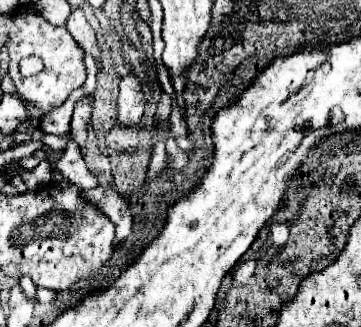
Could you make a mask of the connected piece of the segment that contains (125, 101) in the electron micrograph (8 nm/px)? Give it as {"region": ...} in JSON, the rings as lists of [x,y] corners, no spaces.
{"region":[[[124,76],[118,96],[118,122],[124,126],[136,126],[144,112],[144,98],[140,84],[134,76]]]}

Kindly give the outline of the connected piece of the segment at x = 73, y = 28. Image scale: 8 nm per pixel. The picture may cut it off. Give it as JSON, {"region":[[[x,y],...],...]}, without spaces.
{"region":[[[72,10],[66,26],[68,26],[68,32],[72,34],[72,38],[98,60],[100,50],[98,50],[98,44],[96,44],[96,38],[94,38],[94,30],[84,18],[84,12],[82,10]]]}

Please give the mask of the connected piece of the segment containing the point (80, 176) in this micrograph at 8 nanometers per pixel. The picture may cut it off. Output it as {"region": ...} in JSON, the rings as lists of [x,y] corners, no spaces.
{"region":[[[70,136],[68,148],[62,152],[62,156],[56,158],[56,160],[52,160],[52,168],[56,168],[66,180],[72,180],[72,182],[80,184],[86,190],[98,186],[96,176],[86,168],[84,160],[80,156],[80,150],[76,148],[76,142],[74,142],[72,136]]]}

